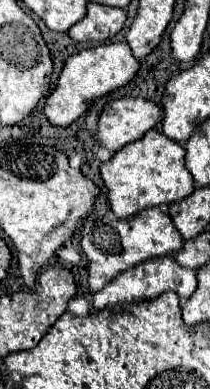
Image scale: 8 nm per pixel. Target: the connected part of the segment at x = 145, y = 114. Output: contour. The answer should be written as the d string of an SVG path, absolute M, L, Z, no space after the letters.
M115 99L99 115L95 139L109 151L119 151L127 143L141 139L161 121L161 107L147 99Z

